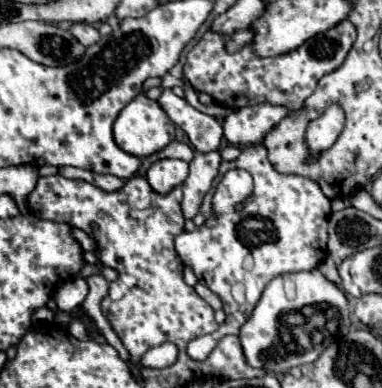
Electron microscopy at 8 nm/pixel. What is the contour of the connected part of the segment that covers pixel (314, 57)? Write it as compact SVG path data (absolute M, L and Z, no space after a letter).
M344 19L326 33L320 33L308 39L304 45L294 49L292 53L280 57L256 57L250 45L244 45L236 53L226 53L224 35L216 35L214 31L206 31L204 37L192 47L188 53L188 61L184 65L184 77L198 93L208 93L216 103L226 103L228 107L246 107L270 101L272 105L286 105L296 111L304 105L304 101L316 89L320 77L332 73L346 59L352 43L356 39L356 27Z

